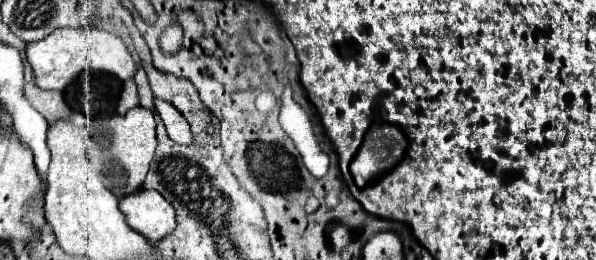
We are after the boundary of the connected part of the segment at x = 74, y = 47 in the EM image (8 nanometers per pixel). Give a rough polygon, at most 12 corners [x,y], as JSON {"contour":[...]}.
{"contour":[[95,27],[27,43],[39,89],[65,89],[85,67],[121,81],[137,71],[123,41]]}

